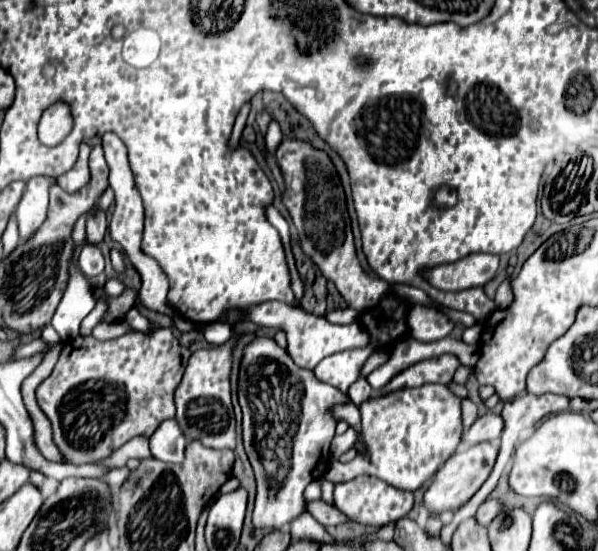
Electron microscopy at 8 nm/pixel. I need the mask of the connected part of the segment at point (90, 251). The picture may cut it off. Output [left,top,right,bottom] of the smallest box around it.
[78,245,104,277]

